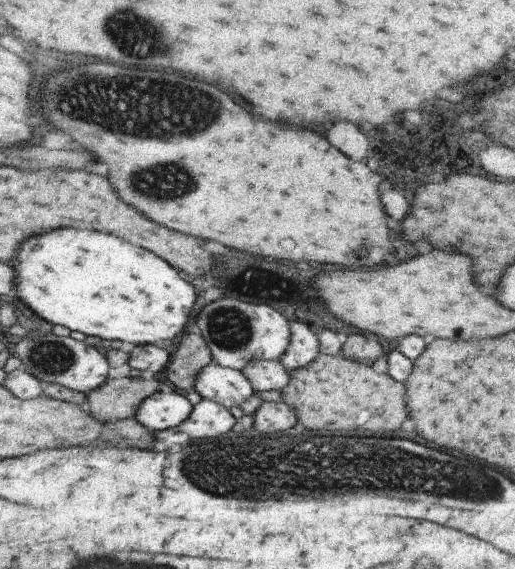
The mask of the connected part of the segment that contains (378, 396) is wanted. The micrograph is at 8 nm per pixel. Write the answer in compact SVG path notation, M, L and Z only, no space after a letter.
M320 353L305 368L290 371L291 382L280 391L282 400L297 413L297 420L309 430L329 432L397 432L409 418L405 408L407 386L389 374L379 374L371 365L347 360L341 355Z

